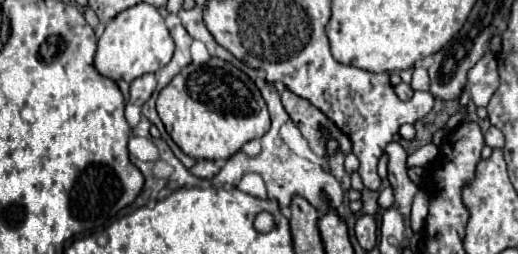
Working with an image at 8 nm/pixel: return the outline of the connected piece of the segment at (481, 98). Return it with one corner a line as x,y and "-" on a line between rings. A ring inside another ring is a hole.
484,54
470,70
468,70
468,90
472,102
476,106
488,106
490,96
498,88
498,70
494,54

